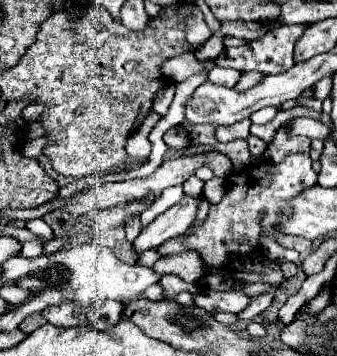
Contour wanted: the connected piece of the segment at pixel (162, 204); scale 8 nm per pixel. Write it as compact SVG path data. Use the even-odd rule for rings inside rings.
M182 185L172 186L165 189L151 205L151 208L149 208L149 210L145 210L145 212L141 214L141 226L145 228L147 224L151 224L151 222L153 222L153 220L162 213L162 211L165 211L168 207L180 202L183 196L184 192Z

